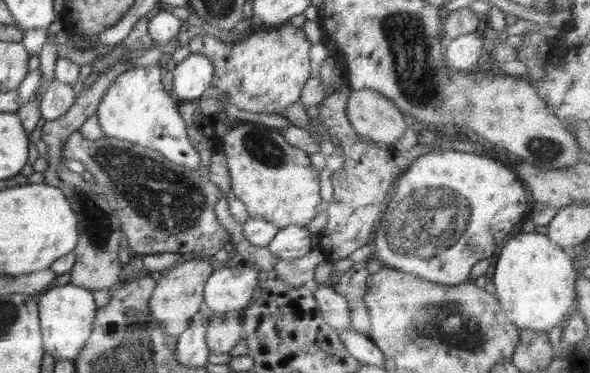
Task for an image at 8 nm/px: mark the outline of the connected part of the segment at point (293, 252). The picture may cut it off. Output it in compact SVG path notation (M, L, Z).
M290 225L277 232L268 250L278 259L295 259L315 247L315 236L305 226Z

